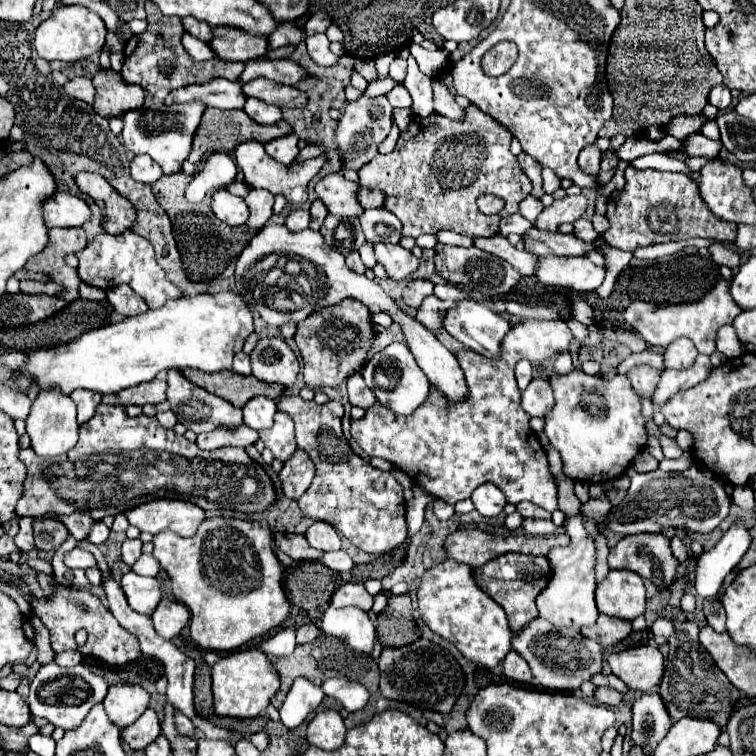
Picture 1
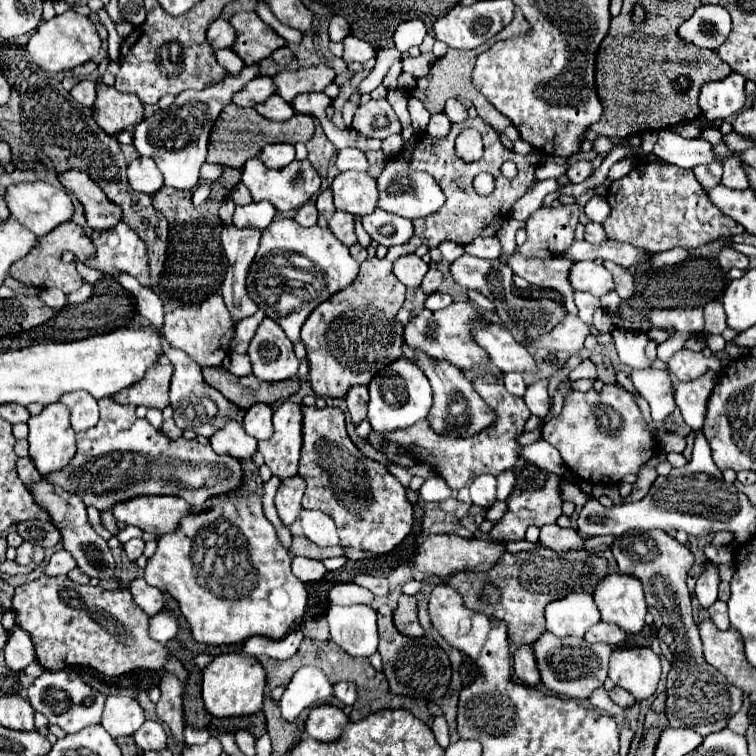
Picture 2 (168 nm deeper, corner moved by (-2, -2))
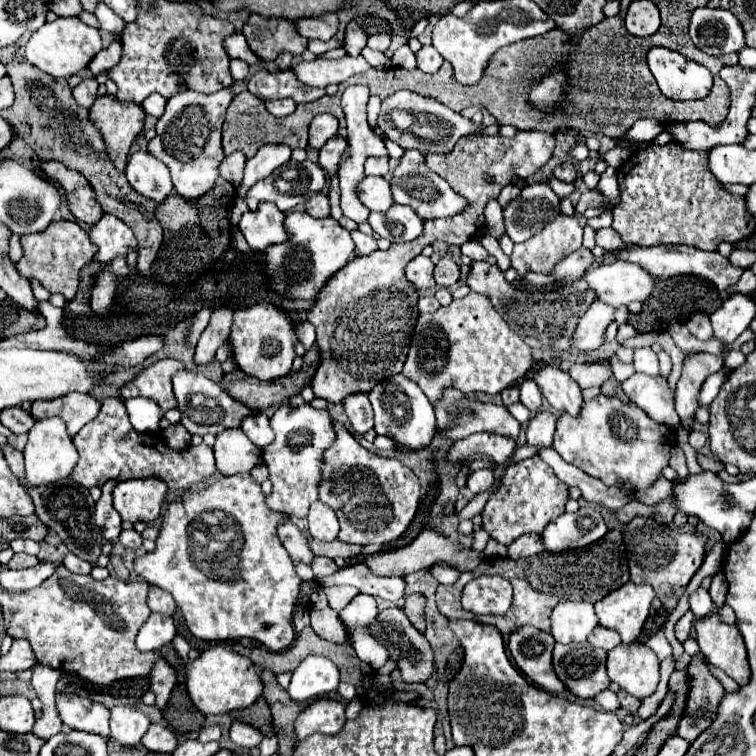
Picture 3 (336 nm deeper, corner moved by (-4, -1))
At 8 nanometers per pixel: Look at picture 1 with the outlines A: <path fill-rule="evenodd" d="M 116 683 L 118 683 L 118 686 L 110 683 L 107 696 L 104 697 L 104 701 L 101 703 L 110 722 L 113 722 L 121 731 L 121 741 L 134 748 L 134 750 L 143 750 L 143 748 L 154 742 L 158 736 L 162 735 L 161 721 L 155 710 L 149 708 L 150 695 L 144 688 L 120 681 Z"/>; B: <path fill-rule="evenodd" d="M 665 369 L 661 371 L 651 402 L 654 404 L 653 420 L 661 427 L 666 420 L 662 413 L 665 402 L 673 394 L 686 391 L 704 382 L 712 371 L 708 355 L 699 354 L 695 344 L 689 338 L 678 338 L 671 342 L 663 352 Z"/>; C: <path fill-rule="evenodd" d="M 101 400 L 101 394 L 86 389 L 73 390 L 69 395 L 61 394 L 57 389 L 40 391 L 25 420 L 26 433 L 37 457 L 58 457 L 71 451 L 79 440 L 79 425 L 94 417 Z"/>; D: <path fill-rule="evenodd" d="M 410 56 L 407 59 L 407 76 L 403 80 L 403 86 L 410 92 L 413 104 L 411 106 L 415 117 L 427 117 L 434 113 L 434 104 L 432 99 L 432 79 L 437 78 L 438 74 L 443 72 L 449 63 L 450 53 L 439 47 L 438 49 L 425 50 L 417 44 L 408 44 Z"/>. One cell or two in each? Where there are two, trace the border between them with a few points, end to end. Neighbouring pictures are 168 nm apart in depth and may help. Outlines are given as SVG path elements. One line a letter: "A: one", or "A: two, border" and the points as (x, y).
A: two, border (148, 708), (132, 723), (120, 730)
B: two, border (698, 353), (689, 367), (679, 369), (665, 368)
C: two, border (69, 395), (76, 407), (76, 421), (79, 424)
D: two, border (411, 54), (418, 68), (431, 79)

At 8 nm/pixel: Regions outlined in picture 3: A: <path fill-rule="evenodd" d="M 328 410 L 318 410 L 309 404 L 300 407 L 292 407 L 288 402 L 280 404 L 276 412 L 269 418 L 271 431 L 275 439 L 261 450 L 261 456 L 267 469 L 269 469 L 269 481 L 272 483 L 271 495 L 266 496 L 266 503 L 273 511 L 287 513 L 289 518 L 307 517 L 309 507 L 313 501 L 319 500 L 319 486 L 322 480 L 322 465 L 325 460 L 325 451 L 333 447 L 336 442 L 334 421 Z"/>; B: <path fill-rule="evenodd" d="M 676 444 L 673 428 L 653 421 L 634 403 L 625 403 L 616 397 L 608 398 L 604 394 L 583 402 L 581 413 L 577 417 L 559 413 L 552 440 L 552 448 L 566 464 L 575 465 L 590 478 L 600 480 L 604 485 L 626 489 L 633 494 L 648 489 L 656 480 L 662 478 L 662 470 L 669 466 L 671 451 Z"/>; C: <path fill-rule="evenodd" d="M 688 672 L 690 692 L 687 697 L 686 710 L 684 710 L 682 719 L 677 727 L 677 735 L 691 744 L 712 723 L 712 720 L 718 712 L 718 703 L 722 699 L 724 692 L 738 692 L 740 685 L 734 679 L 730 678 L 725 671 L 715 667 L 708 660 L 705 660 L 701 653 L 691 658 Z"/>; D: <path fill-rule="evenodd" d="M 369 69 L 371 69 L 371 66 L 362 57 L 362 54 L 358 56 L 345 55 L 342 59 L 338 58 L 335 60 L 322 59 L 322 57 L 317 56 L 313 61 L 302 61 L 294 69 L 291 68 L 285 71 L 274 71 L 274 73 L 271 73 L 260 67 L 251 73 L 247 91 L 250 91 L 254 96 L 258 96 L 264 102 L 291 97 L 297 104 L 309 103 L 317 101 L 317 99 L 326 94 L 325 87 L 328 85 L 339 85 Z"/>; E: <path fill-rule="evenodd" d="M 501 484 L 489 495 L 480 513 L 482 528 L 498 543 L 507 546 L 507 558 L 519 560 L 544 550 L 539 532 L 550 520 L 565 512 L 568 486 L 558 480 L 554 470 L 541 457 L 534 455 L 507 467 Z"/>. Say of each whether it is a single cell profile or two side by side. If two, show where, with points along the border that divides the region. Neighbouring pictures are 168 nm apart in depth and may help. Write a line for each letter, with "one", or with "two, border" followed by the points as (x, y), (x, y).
A: one
B: one
C: two, border (706, 660), (704, 663), (708, 670), (725, 690)
D: two, border (293, 69), (296, 76), (305, 84), (324, 88)
E: two, border (538, 533), (521, 534), (506, 545)

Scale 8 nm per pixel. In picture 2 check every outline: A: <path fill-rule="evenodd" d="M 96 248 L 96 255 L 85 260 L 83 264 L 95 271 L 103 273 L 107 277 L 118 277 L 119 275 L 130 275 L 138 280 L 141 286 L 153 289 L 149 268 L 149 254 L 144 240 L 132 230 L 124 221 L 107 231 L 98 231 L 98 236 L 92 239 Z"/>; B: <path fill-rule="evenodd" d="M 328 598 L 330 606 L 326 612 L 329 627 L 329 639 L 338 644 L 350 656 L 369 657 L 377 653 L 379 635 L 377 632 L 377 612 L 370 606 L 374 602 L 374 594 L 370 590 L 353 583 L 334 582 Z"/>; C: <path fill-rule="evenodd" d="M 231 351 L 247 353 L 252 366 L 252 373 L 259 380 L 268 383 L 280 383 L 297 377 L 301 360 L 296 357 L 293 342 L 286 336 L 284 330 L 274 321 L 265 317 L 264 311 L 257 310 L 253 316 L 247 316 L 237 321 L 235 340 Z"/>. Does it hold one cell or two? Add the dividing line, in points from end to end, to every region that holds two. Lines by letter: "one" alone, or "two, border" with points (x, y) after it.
A: one
B: two, border (330, 605), (363, 603), (369, 606)
C: two, border (264, 316), (249, 342), (247, 352)

